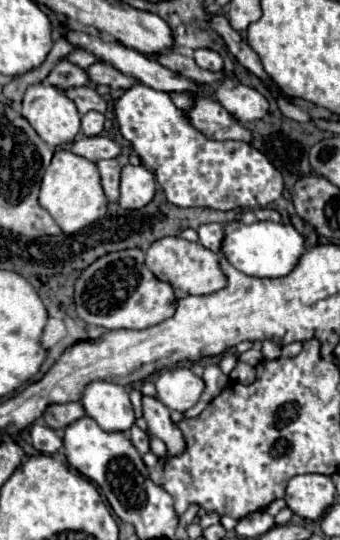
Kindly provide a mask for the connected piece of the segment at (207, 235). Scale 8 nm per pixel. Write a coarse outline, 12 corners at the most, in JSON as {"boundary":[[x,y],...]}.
{"boundary":[[222,224],[198,228],[200,244],[220,252]]}

